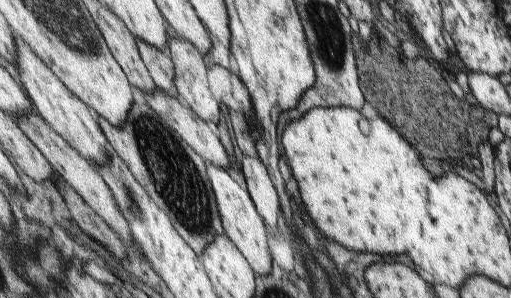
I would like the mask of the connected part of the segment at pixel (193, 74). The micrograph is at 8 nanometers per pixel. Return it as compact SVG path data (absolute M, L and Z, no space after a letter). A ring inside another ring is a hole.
M171 31L168 51L175 64L175 83L180 98L204 121L220 123L220 103L211 91L208 67L198 48Z

